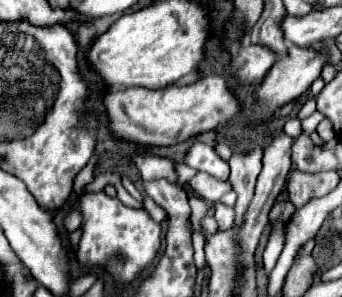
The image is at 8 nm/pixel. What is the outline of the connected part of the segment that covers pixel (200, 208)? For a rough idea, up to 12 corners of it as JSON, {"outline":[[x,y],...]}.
{"outline":[[182,185],[190,195],[194,233],[210,237],[202,219],[208,215],[208,205],[194,195],[188,185]]}

